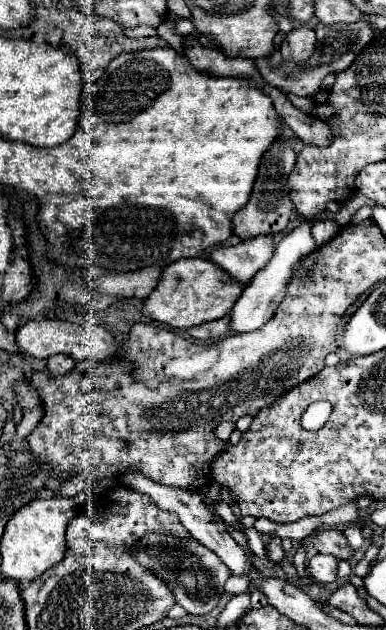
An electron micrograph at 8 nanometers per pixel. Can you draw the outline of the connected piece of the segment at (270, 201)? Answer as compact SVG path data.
M281 139L277 145L273 145L263 155L251 199L241 211L237 211L233 215L233 233L239 239L247 241L247 239L253 239L257 235L275 235L287 227L289 217L295 209L291 199L289 199L289 189L287 189L287 177L289 177L293 165L295 165L295 151L289 145L289 141L285 141L285 139Z

